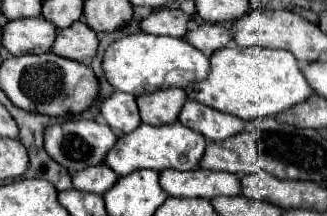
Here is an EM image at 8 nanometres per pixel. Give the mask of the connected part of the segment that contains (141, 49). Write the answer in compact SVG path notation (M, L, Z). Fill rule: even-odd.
M139 32L139 34L123 36L117 42L113 42L103 54L101 68L105 72L107 82L115 90L141 96L141 94L149 94L149 92L171 88L171 86L185 88L193 82L207 78L209 58L197 48L193 48L189 42L185 42L183 38L155 36L155 34L151 36L151 34Z

